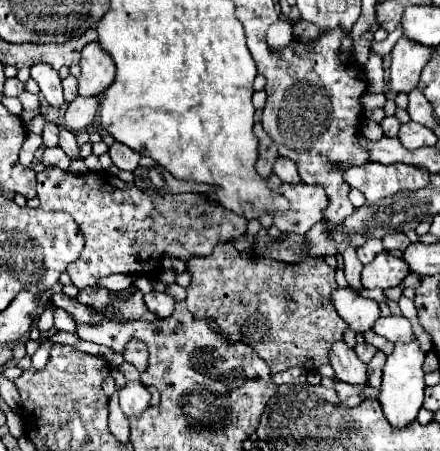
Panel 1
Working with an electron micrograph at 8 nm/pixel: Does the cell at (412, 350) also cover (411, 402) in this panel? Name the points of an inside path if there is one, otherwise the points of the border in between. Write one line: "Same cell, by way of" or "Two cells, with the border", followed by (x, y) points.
Same cell, by way of (403, 375)

